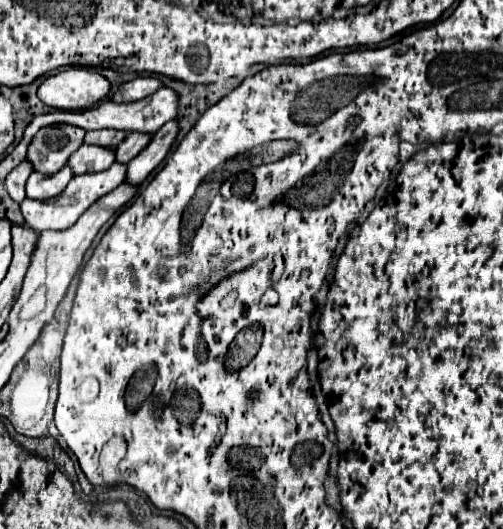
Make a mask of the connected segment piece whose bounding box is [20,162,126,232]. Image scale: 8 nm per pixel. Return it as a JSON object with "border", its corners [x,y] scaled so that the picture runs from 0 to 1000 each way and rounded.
{"border":[[[223,310],[211,325],[199,325],[199,329],[171,329],[171,333],[147,333],[139,340],[139,348],[131,352],[131,359],[111,371],[107,378],[60,378],[52,374],[44,386],[40,386],[40,401],[52,416],[52,427],[60,427],[64,435],[72,439],[83,439],[83,435],[131,435],[139,427],[147,427],[147,420],[195,378],[203,374],[207,367],[215,367],[219,359],[235,355],[243,344],[247,344],[247,333],[250,333],[250,314],[247,310]]]}

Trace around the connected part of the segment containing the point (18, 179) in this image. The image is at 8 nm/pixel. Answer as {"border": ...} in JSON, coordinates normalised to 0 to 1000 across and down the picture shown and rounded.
{"border":[[[44,306],[28,318],[28,325],[20,325],[12,336],[8,336],[8,355],[16,359],[16,367],[40,386],[48,374],[52,374],[52,363],[48,363],[48,348],[56,340],[56,333],[64,329],[64,314],[56,306]]]}

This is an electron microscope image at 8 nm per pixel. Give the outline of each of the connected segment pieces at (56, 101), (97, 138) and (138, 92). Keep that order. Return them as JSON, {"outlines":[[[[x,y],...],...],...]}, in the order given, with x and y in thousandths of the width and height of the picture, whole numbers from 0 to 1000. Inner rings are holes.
{"outlines":[[[[139,127],[91,147],[76,185],[111,208],[159,208],[211,187],[217,170],[217,153],[193,130]]],[[[195,246],[195,250],[171,250],[171,257],[167,257],[167,272],[207,276],[207,280],[231,280],[247,261],[250,261],[250,250]]],[[[278,144],[278,147],[266,147],[266,151],[243,159],[243,163],[219,181],[219,189],[227,189],[227,193],[274,193],[274,189],[306,178],[318,163],[322,163],[318,151],[310,151],[310,147],[302,147],[302,144],[290,144],[290,147]]]]}

